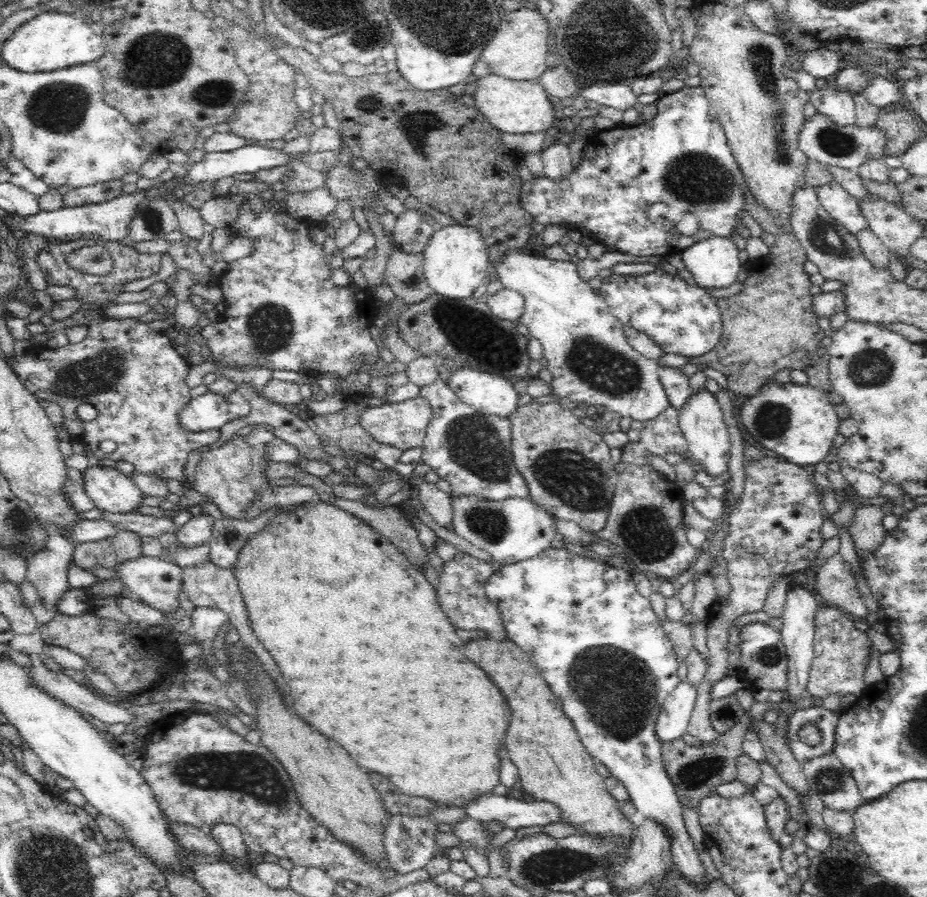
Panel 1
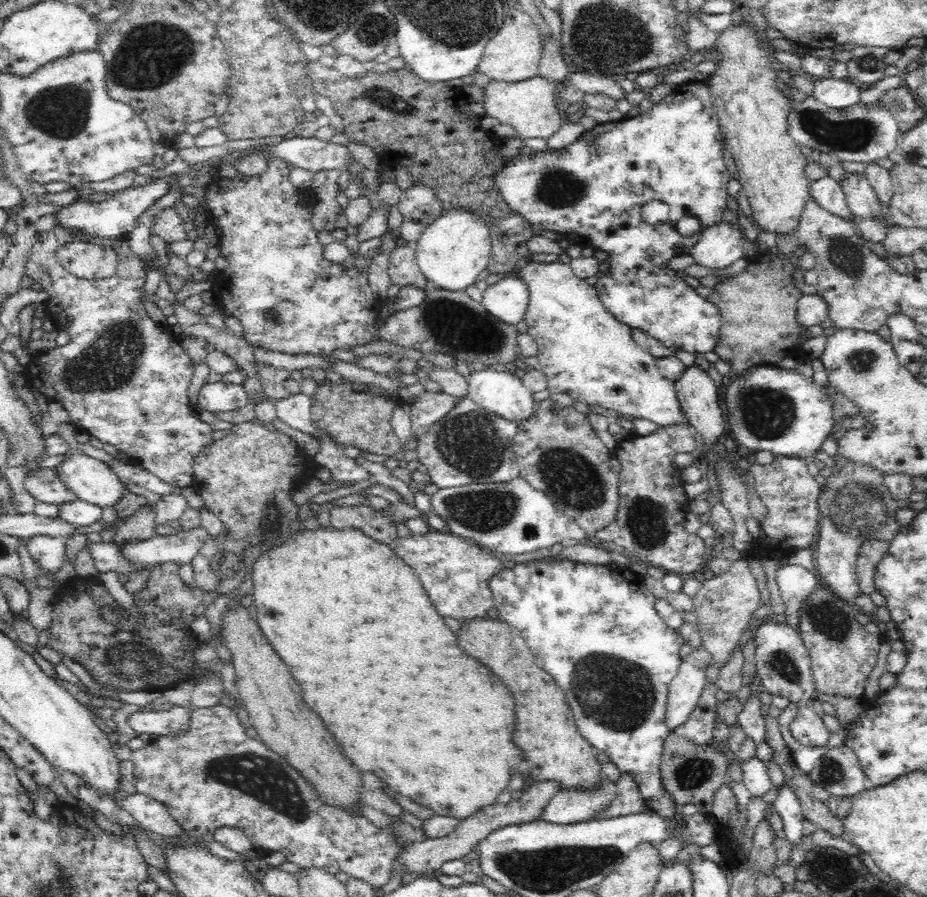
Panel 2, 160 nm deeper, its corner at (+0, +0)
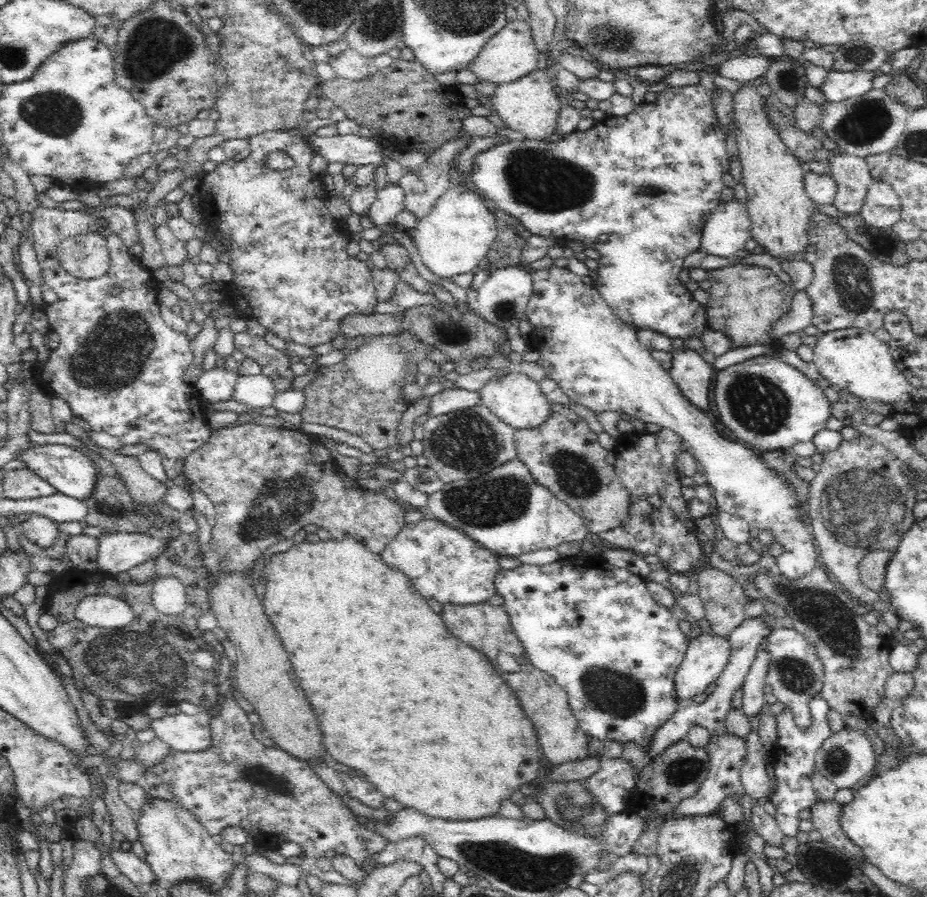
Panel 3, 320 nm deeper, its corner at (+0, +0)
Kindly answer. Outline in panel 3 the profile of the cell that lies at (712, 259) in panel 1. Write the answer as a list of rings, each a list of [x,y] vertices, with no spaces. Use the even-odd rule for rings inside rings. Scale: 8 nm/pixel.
[[[735,197],[728,202],[721,201],[708,216],[699,248],[717,257],[732,257],[751,237],[751,226],[746,202],[739,202]]]

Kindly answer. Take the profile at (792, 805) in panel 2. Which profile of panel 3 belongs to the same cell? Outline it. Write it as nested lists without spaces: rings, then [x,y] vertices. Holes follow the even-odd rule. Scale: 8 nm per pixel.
[[[816,694],[809,702],[811,723],[807,731],[802,731],[794,720],[791,710],[786,707],[778,716],[778,742],[772,749],[772,764],[774,766],[774,774],[776,775],[777,790],[771,797],[770,801],[776,807],[775,820],[778,829],[785,836],[795,837],[800,831],[800,819],[798,816],[804,808],[811,808],[817,801],[816,792],[812,785],[811,778],[815,773],[815,757],[820,749],[820,746],[828,740],[828,737],[834,733],[828,726],[829,704]]]

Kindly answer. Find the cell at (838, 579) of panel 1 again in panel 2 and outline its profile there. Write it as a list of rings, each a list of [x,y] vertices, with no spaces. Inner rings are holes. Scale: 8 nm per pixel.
[[[840,455],[833,456],[833,474],[826,478],[817,505],[819,529],[814,543],[814,564],[818,578],[841,599],[854,603],[863,614],[876,613],[878,606],[860,590],[856,565],[864,540],[888,540],[901,529],[896,521],[896,496],[882,483],[885,474],[868,464],[860,464]]]

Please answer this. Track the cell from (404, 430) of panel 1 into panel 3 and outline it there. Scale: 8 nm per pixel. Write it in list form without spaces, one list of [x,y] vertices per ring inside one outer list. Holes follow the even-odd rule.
[[[456,387],[453,389],[442,389],[439,393],[431,396],[428,414],[431,415],[431,417],[440,416],[480,404],[481,396],[478,391],[472,392]]]

